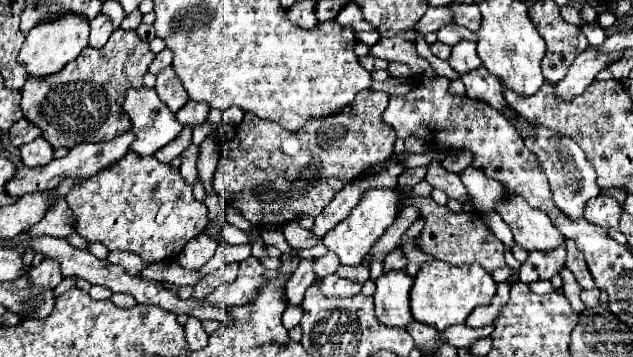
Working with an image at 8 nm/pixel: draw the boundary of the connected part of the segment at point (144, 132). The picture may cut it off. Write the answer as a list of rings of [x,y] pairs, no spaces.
[[[145,86],[139,88],[139,90],[129,88],[129,92],[127,92],[125,100],[123,100],[123,110],[131,118],[129,132],[135,134],[133,152],[137,152],[139,156],[151,156],[151,154],[155,154],[159,148],[163,148],[165,144],[169,144],[171,140],[175,140],[179,136],[179,132],[183,130],[183,126],[177,122],[175,114],[169,112],[169,108],[165,106],[165,102],[161,102],[161,98],[157,96],[155,88],[145,88]]]

